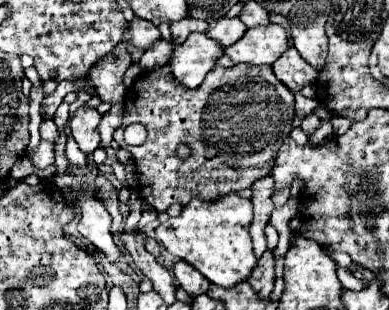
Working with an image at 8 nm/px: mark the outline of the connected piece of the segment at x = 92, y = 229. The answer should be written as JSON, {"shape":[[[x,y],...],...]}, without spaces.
{"shape":[[[70,190],[72,198],[78,198],[80,202],[80,222],[78,222],[78,232],[90,240],[98,250],[102,250],[106,254],[106,258],[110,262],[116,262],[120,258],[120,250],[116,248],[114,240],[112,240],[112,232],[110,232],[110,224],[112,218],[108,214],[108,210],[104,208],[104,204],[84,192],[78,190]]]}

